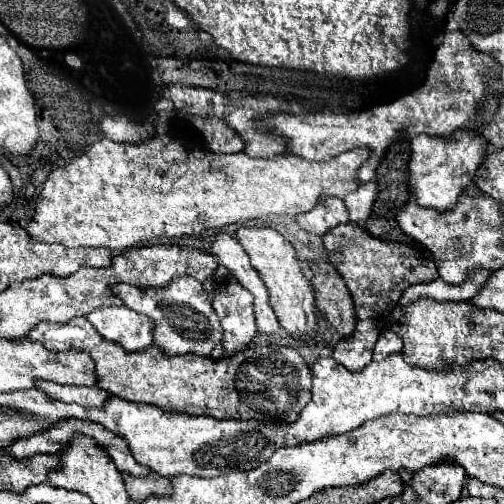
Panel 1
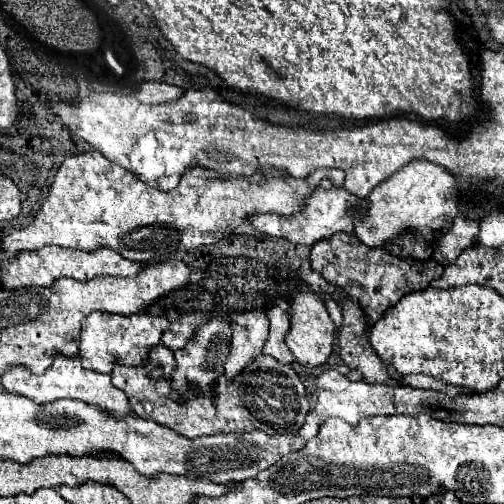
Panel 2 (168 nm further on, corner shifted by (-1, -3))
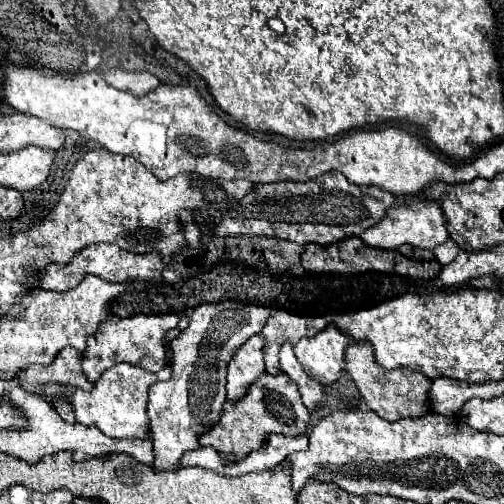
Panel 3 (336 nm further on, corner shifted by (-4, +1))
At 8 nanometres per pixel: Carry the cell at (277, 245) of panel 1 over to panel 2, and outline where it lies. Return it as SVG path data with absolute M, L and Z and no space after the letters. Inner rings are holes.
M300 288L300 292L296 294L296 302L290 302L290 310L292 310L292 320L286 336L286 346L290 348L294 358L306 368L318 368L326 364L328 356L334 350L338 330L332 324L324 302L310 288Z

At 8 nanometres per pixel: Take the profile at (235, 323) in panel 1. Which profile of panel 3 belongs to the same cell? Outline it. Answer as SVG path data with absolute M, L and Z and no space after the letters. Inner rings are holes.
M253 334L231 358L227 366L227 400L239 400L247 386L265 372L263 336Z

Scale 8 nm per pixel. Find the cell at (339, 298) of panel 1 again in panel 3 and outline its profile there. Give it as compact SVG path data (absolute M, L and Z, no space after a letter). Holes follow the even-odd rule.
M353 342L345 350L345 370L351 374L355 380L359 394L367 402L367 406L377 412L381 418L395 422L399 418L409 418L409 416L421 416L427 414L427 388L429 388L429 378L419 374L419 372L389 372L383 366L377 364L375 352L371 344L367 342Z

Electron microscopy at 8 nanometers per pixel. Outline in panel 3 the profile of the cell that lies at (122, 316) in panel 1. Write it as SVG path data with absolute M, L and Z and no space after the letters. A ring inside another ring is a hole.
M163 314L163 316L129 316L129 318L107 318L99 324L97 332L87 338L87 348L83 352L83 372L89 382L95 382L101 372L107 368L119 364L119 362L129 362L141 368L147 368L149 372L157 372L165 364L165 346L163 338L165 332L175 328L179 322L177 314Z

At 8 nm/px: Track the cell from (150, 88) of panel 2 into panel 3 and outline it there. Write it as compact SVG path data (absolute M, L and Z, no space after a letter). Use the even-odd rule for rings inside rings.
M115 68L105 70L103 78L111 86L115 86L123 92L131 92L133 96L145 96L147 92L155 90L161 84L159 78L149 72L125 72L125 70L115 70Z

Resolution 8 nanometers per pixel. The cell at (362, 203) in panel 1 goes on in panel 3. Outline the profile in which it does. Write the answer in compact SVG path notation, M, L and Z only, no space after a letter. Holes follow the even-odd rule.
M421 192L407 194L407 200L403 200L403 194L395 194L395 198L399 198L399 200L393 202L393 206L387 210L387 214L379 220L379 224L375 224L373 228L367 228L367 232L361 234L361 240L367 246L375 246L375 248L383 248L383 250L395 250L401 244L411 244L417 248L433 250L435 246L449 240L445 214L443 214L443 208L439 202L427 200Z

